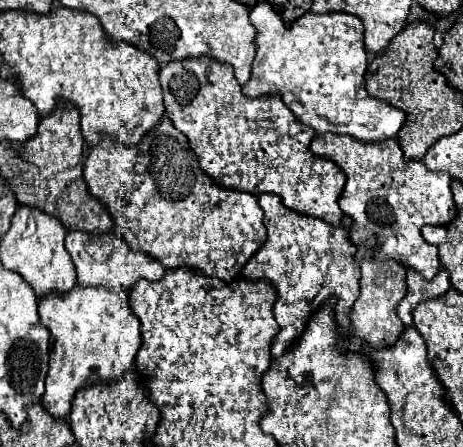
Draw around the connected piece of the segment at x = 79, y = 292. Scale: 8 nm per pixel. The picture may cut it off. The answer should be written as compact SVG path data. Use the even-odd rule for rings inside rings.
M75 286L67 294L49 294L39 302L39 318L41 324L51 332L49 372L45 378L45 394L41 398L41 404L55 420L67 418L67 414L71 412L71 402L81 388L95 382L117 382L119 376L125 376L127 370L133 370L135 354L141 348L141 330L139 320L131 312L129 298L123 290Z

